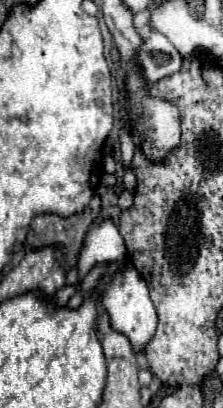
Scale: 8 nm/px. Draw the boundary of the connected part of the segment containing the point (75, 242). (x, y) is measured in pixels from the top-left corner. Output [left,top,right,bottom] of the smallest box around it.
[27,195,101,269]

